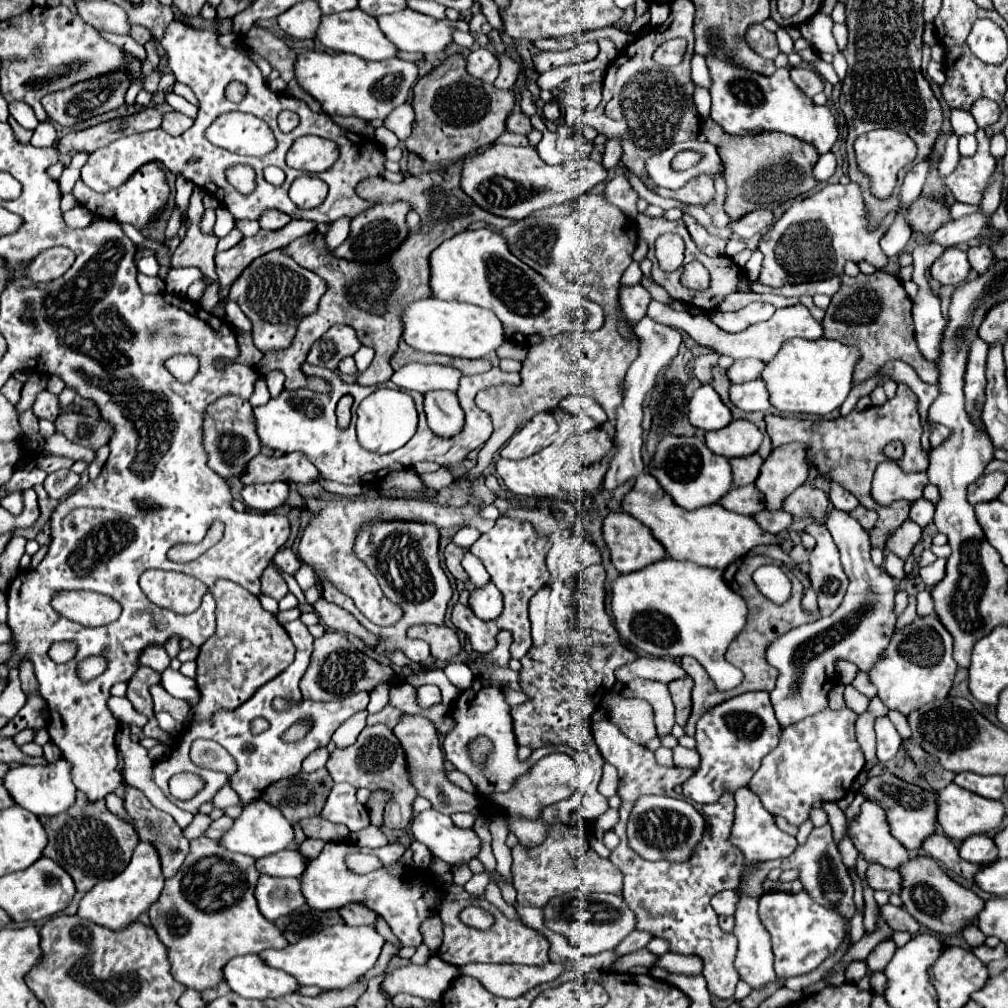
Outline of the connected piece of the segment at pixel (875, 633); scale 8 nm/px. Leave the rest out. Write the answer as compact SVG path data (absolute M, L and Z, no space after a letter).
M831 509L827 517L827 529L833 535L845 575L849 577L849 589L841 605L829 615L813 623L805 623L777 637L765 651L765 659L771 667L779 669L777 689L771 691L771 703L781 727L789 727L809 715L827 709L827 693L833 687L835 661L857 661L861 671L867 671L871 663L879 659L879 653L887 647L887 637L895 627L895 579L881 567L873 565L869 549L869 535L865 529L845 511Z

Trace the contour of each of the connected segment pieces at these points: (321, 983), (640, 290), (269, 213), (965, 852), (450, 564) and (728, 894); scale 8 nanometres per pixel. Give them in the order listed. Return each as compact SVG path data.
M346 924L325 927L319 933L301 937L297 943L289 943L283 949L265 949L259 957L273 969L281 969L291 975L299 985L317 985L319 989L347 987L349 981L365 975L377 961L385 939L377 935L375 927L361 925L349 927Z
M623 285L619 287L619 303L631 325L635 325L647 311L649 293L643 285Z
M267 209L267 211L259 217L261 229L269 229L269 231L281 229L281 227L285 227L289 221L291 221L291 217L289 217L287 213L277 211L277 209Z
M971 835L959 847L959 855L969 863L985 865L997 859L997 849L989 835Z
M449 543L449 545L445 547L443 555L445 555L445 565L447 565L447 569L451 571L451 575L453 575L455 579L467 581L467 579L469 579L469 575L467 575L467 573L465 573L465 569L461 567L461 561L463 561L465 551L463 551L461 547L457 547L455 543Z
M721 891L711 899L711 905L717 911L717 915L733 915L737 903L739 903L739 895L735 891Z

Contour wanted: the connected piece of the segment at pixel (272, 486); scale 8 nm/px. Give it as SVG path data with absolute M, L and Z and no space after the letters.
M273 481L273 483L255 483L255 485L245 485L241 491L241 497L247 507L267 513L275 511L285 503L289 495L289 485L283 481Z

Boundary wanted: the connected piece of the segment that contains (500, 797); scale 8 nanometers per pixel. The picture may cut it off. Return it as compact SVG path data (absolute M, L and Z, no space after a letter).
M551 753L539 759L525 775L521 775L507 793L497 793L495 801L503 805L507 811L521 817L537 817L539 809L567 799L575 790L581 787L581 769L579 765L565 753Z

